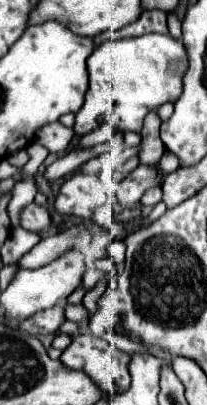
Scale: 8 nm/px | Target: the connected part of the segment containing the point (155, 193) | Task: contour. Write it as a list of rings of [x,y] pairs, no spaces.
[[[159,188],[147,190],[147,192],[141,196],[141,200],[139,200],[141,206],[155,206],[157,202],[161,202],[161,190],[159,190]]]

